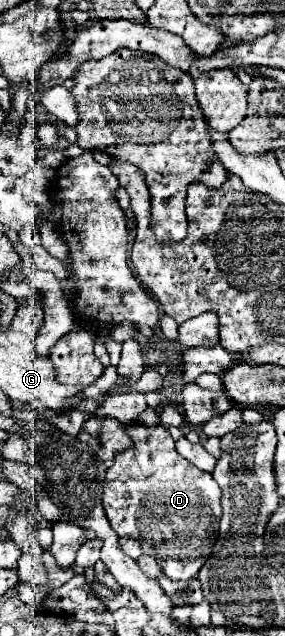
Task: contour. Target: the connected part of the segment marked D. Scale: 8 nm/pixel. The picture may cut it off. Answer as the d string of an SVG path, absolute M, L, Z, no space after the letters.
M131 423L127 427L127 435L133 439L135 447L117 453L105 477L103 507L107 519L119 537L127 535L137 539L143 547L143 553L151 555L169 579L173 581L193 579L207 561L219 535L221 489L217 487L215 479L209 473L197 469L175 451L173 437L161 425L145 427L141 423Z

